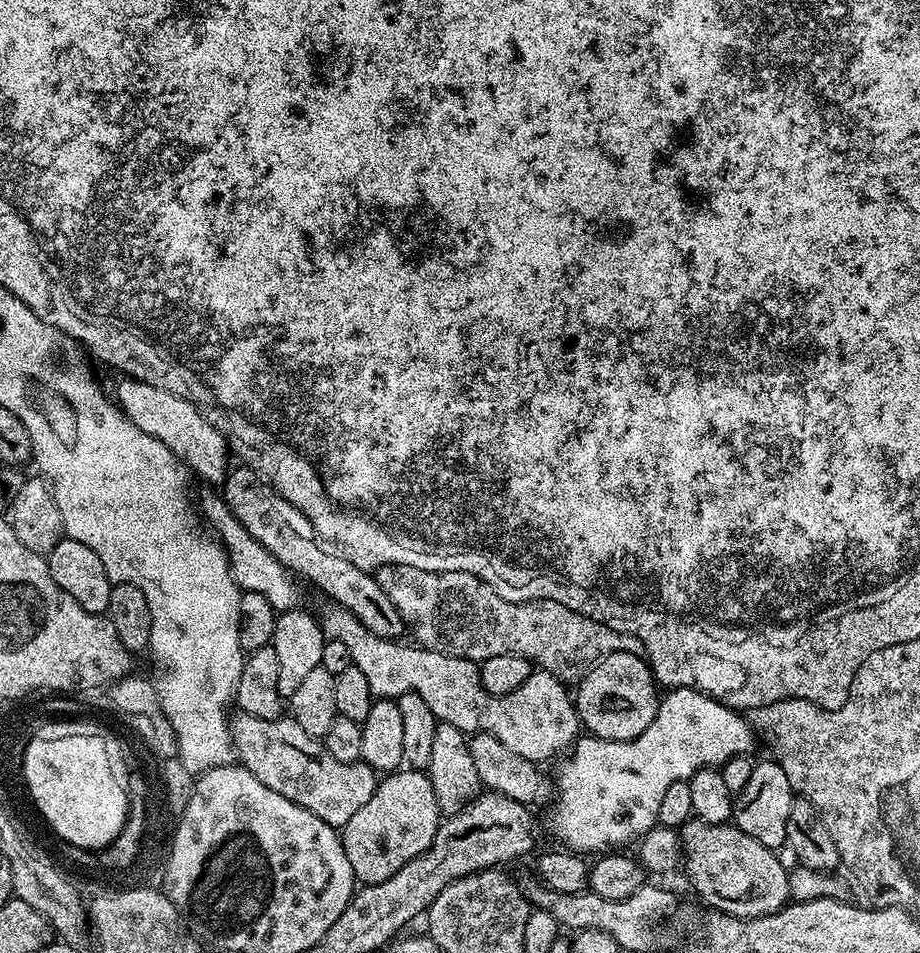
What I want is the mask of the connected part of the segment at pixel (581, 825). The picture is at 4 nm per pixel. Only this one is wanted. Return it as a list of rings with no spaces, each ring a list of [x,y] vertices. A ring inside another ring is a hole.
[[[673,688],[667,693],[668,697],[661,699],[656,705],[656,713],[654,714],[654,722],[650,722],[650,726],[646,726],[646,730],[642,730],[642,734],[638,734],[632,740],[600,740],[591,734],[584,734],[576,740],[574,747],[571,749],[567,758],[561,759],[560,769],[554,772],[554,799],[550,805],[552,811],[552,832],[561,840],[565,849],[571,850],[577,854],[589,854],[588,852],[596,852],[595,854],[608,854],[613,850],[623,849],[623,844],[629,846],[635,845],[641,836],[645,836],[650,829],[657,827],[658,824],[658,806],[662,806],[662,797],[666,794],[666,789],[674,782],[679,780],[689,780],[696,772],[700,772],[703,768],[719,769],[720,765],[726,763],[730,758],[742,756],[751,753],[752,736],[754,740],[754,729],[747,719],[744,720],[735,709],[728,708],[720,701],[715,700],[713,696],[706,692],[700,692],[697,688]]]

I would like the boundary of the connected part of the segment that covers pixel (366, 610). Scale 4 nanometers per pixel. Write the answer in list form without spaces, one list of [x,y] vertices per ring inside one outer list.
[[[233,467],[225,476],[222,495],[228,503],[228,509],[236,515],[238,522],[244,524],[245,530],[258,542],[262,542],[262,546],[266,546],[266,550],[270,550],[270,554],[274,554],[274,558],[278,558],[278,562],[282,562],[289,572],[300,578],[305,576],[326,595],[332,596],[331,603],[349,611],[366,630],[386,640],[395,641],[403,637],[400,635],[406,632],[406,625],[400,619],[394,602],[390,602],[390,598],[386,598],[384,591],[376,585],[375,575],[354,566],[354,562],[339,552],[321,546],[313,533],[312,523],[294,505],[282,498],[271,484],[262,482],[253,469],[239,467]]]

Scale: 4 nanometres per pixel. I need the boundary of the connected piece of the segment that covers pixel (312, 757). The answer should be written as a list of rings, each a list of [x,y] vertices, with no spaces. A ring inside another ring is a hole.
[[[237,711],[230,720],[232,747],[239,763],[262,786],[270,786],[274,794],[290,798],[298,806],[310,810],[331,828],[343,829],[357,810],[370,802],[378,783],[378,773],[363,762],[338,762],[317,737],[306,734],[291,718],[267,720]]]

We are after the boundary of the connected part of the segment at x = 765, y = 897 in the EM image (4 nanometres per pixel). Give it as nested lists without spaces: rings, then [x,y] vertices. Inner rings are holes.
[[[691,819],[679,829],[680,847],[682,849],[682,872],[688,875],[692,888],[708,903],[709,909],[722,912],[726,916],[737,916],[743,920],[758,918],[766,914],[781,911],[789,903],[788,890],[789,869],[779,860],[777,853],[771,848],[762,846],[762,842],[754,842],[750,834],[742,834],[731,823],[707,824],[698,819]]]

